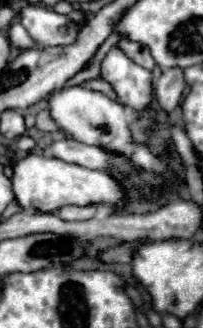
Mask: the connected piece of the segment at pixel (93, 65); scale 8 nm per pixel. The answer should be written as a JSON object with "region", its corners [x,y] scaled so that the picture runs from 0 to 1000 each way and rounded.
{"region":[[[547,104],[547,110],[478,146],[478,159],[458,165],[458,177],[429,189],[429,201],[419,201],[409,213],[389,213],[389,220],[350,238],[350,250],[330,250],[330,256],[399,256],[399,250],[488,238],[488,226],[498,226],[498,183],[517,177],[517,165],[527,165],[586,122],[596,122],[586,104]]]}

